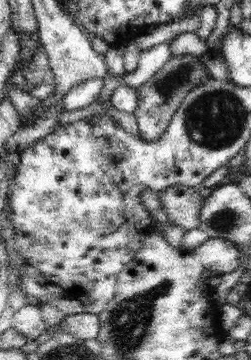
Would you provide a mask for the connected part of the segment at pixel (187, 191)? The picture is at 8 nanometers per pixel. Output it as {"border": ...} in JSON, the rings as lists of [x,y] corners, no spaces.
{"border":[[[173,184],[157,195],[173,225],[187,231],[199,228],[199,212],[206,195],[201,189]]]}

